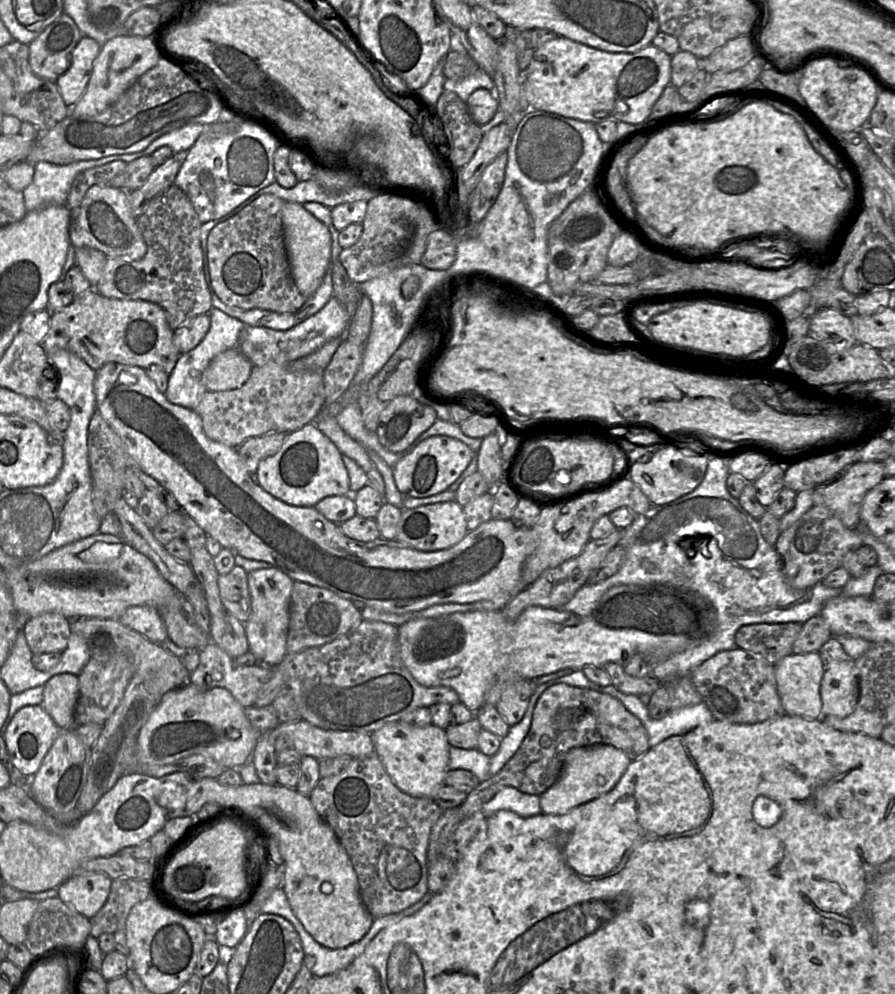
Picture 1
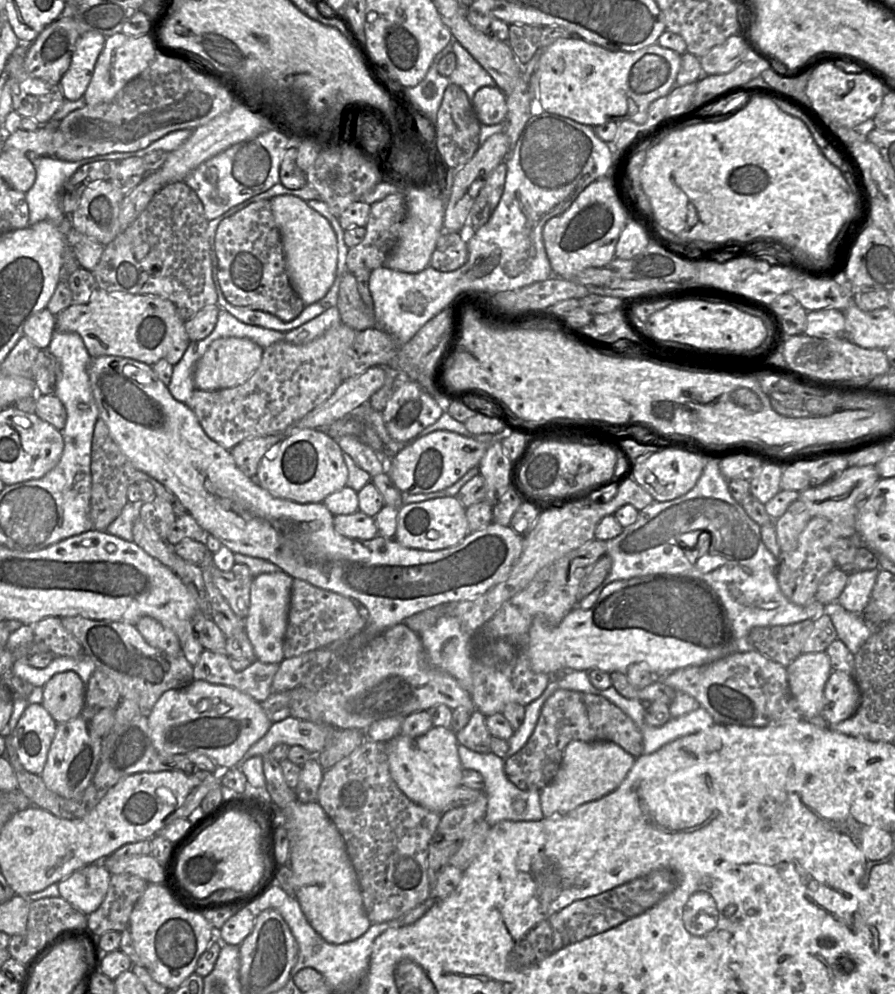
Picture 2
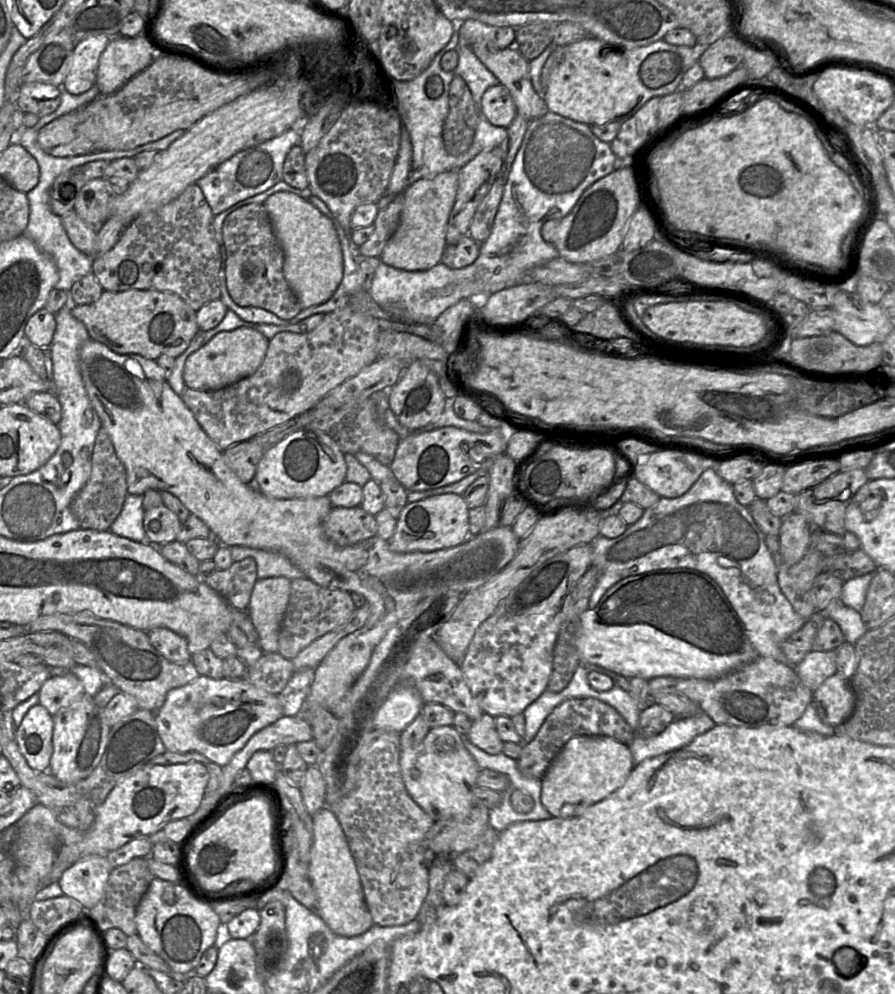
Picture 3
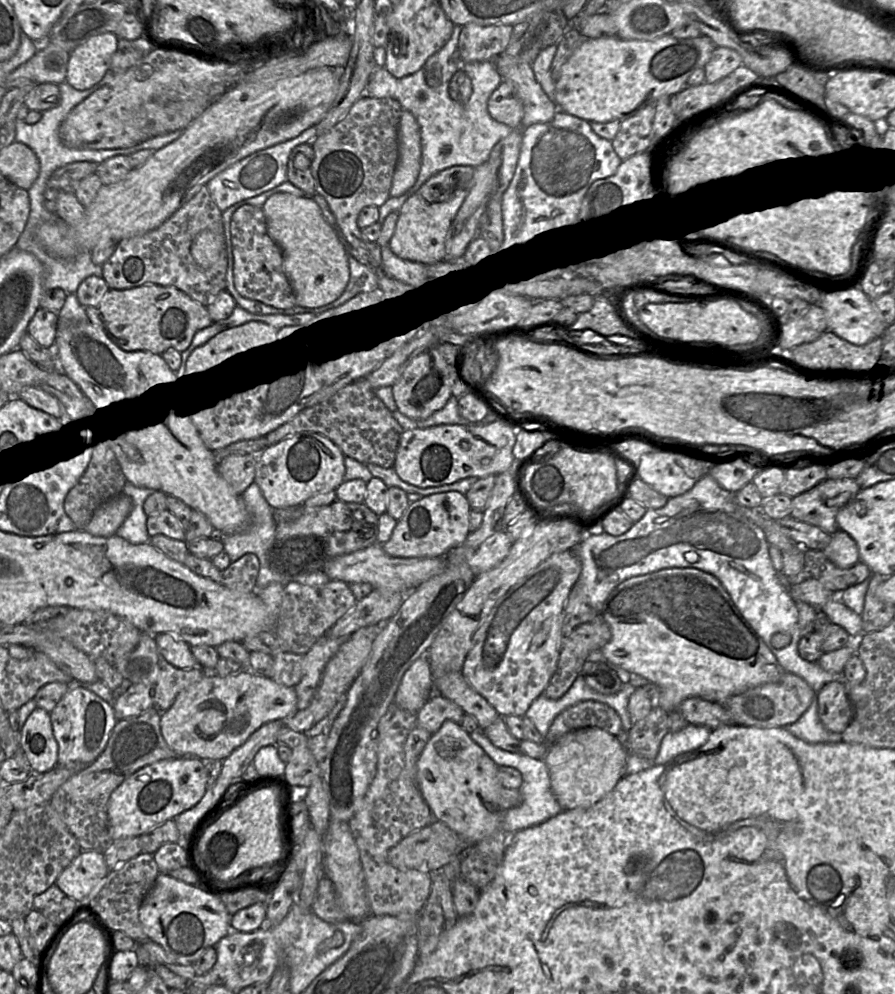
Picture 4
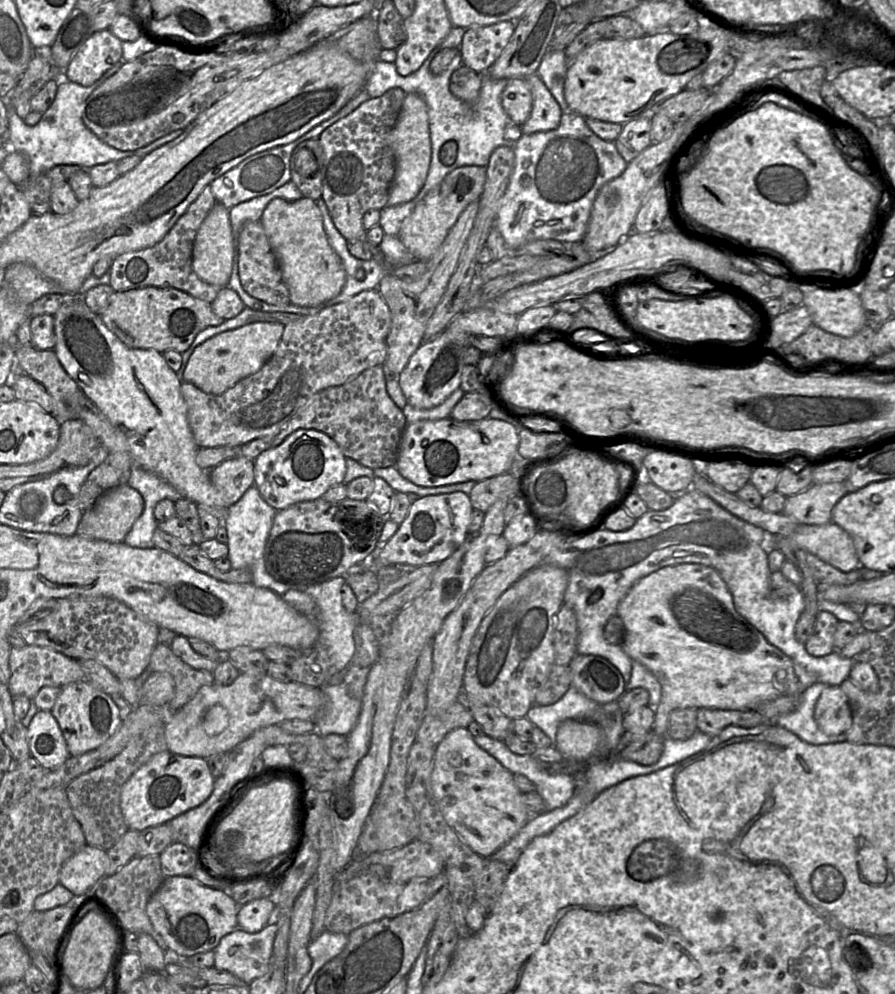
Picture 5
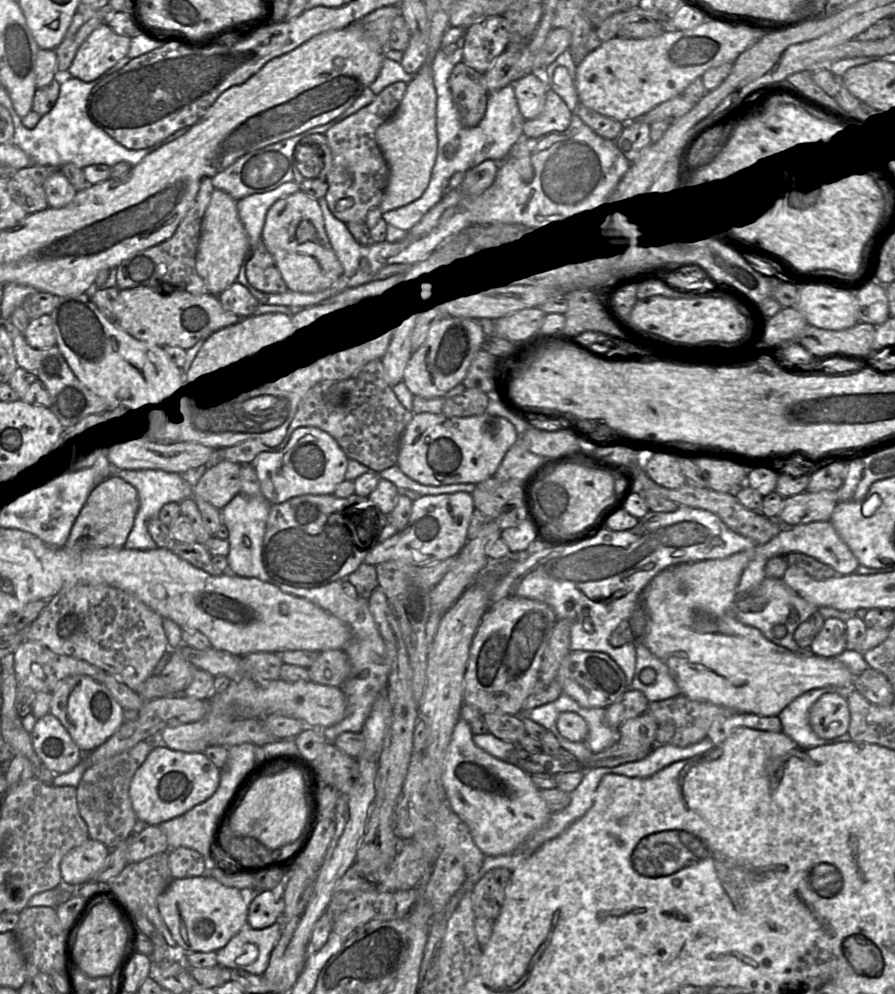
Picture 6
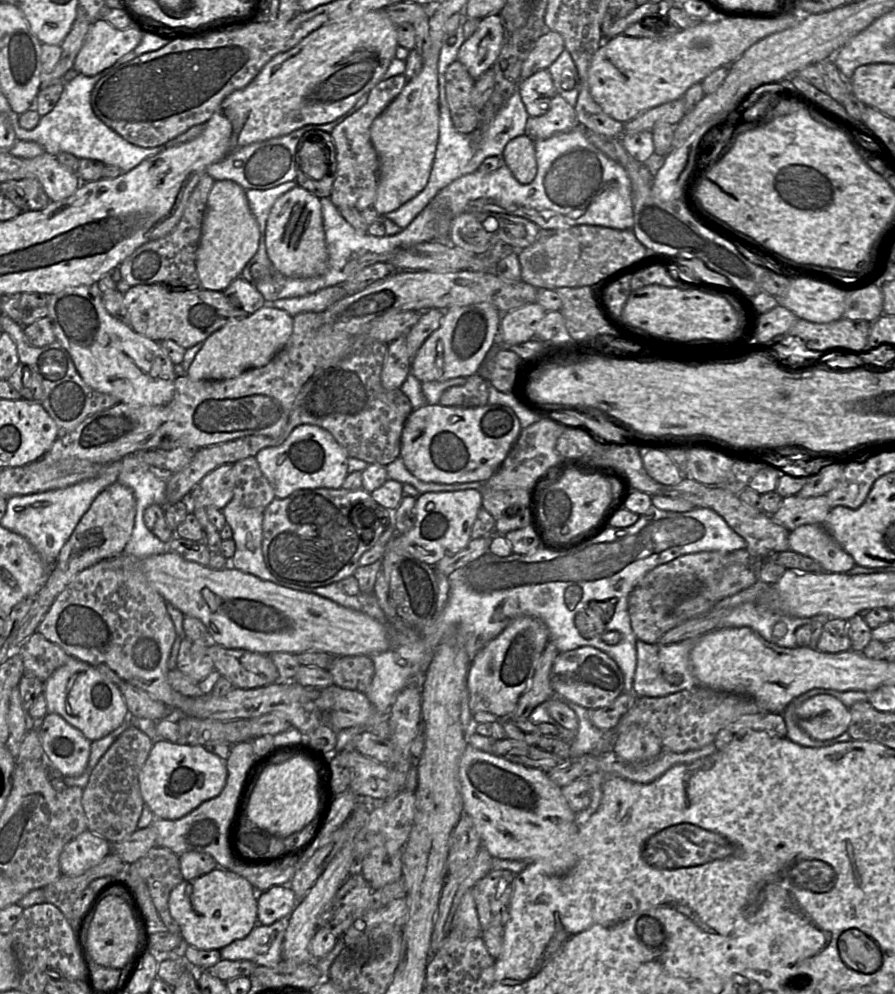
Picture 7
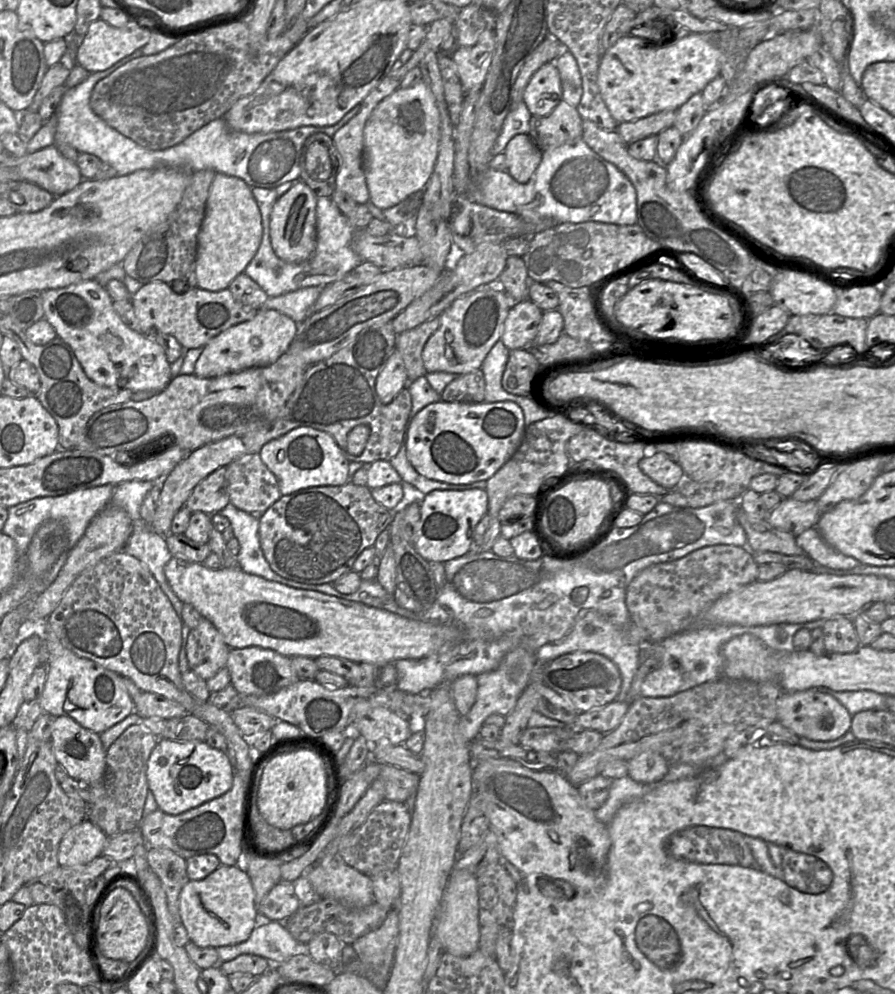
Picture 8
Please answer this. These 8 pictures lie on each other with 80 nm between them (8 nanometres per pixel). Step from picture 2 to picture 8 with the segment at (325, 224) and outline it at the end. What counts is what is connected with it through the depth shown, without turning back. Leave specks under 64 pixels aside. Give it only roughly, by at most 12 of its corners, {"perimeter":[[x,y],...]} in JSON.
{"perimeter":[[298,180],[275,202],[270,240],[283,261],[313,255],[317,198]]}

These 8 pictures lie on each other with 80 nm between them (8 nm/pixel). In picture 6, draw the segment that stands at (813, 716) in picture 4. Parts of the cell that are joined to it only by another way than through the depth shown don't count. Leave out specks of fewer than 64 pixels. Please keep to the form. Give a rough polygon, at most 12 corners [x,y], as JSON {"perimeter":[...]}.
{"perimeter":[[826,686],[796,697],[778,714],[782,732],[807,749],[851,740],[848,733],[820,738],[810,727],[810,708]]}

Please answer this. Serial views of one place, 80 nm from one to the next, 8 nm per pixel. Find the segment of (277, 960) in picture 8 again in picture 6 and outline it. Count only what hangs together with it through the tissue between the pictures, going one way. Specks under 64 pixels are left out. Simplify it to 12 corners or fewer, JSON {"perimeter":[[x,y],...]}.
{"perimeter":[[281,921],[246,924],[217,951],[218,965],[263,975]]}

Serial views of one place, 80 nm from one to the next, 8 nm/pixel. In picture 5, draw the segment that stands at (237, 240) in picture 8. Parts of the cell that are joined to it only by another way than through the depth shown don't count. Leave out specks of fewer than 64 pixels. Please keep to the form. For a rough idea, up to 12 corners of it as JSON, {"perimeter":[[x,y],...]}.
{"perimeter":[[216,203],[194,240],[192,268],[224,288],[235,240],[229,209]]}

